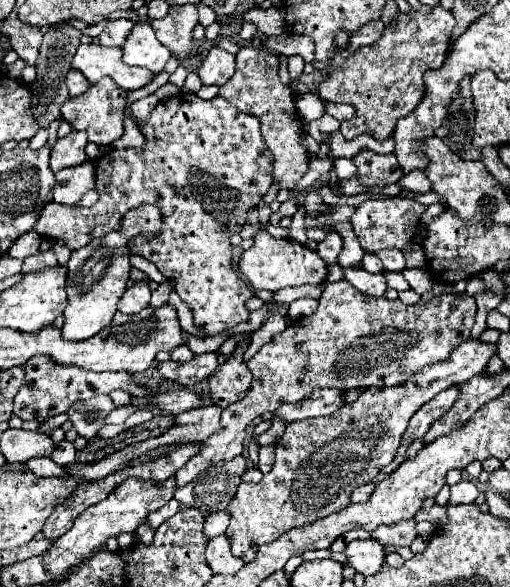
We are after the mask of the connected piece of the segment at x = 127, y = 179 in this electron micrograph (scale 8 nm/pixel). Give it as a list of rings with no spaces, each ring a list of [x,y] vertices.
[[[181,91],[175,97],[159,101],[159,105],[151,111],[151,117],[143,121],[143,125],[137,121],[137,127],[147,139],[147,145],[143,149],[111,149],[95,161],[95,189],[99,193],[99,201],[87,209],[49,203],[43,209],[35,231],[41,237],[63,239],[67,247],[75,251],[97,237],[117,231],[119,217],[123,217],[129,209],[141,203],[153,203],[165,217],[161,235],[157,235],[155,239],[139,235],[131,239],[129,249],[135,255],[151,261],[165,277],[175,279],[175,291],[193,309],[195,325],[207,335],[217,335],[223,329],[247,321],[249,311],[245,307],[245,301],[253,297],[253,293],[249,285],[231,269],[229,237],[241,231],[247,211],[259,205],[261,197],[273,183],[273,155],[261,137],[259,119],[239,111],[223,97],[205,101],[195,93]]]

